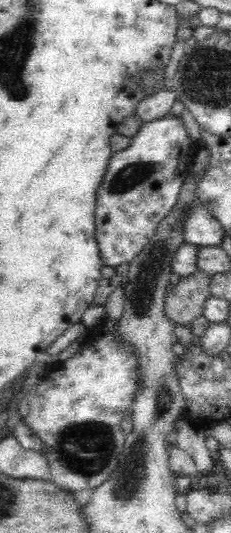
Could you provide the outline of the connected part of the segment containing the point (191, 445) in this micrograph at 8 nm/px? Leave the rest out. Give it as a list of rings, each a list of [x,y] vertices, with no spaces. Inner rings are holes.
[[[177,420],[177,445],[183,449],[196,464],[197,471],[211,472],[214,467],[214,459],[210,450],[205,446],[206,432],[193,428],[184,420]]]

